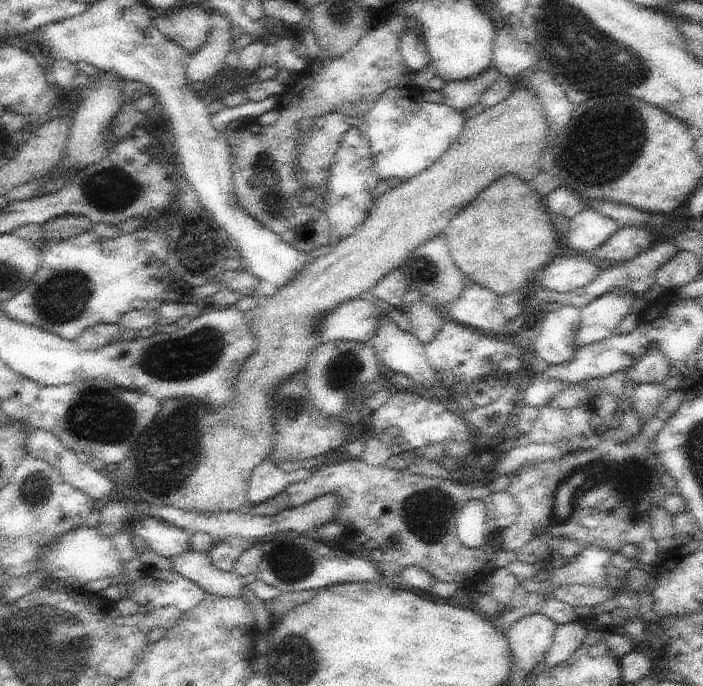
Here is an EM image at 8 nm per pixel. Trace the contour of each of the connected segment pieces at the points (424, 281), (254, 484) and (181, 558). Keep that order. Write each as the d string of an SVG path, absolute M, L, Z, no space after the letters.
M442 232L429 238L410 253L406 262L401 266L410 283L410 288L422 292L424 300L432 303L443 312L445 306L457 300L466 286L465 274L456 266L454 259L450 256L447 238Z
M268 457L264 462L261 462L252 472L251 481L249 482L248 496L250 502L255 506L280 494L285 491L288 486L294 484L298 481L305 481L308 477L313 475L314 469L298 468L298 470L285 472L279 467L270 457Z
M186 549L182 554L168 559L178 574L200 586L205 593L237 597L245 588L242 576L234 571L216 568L209 553Z

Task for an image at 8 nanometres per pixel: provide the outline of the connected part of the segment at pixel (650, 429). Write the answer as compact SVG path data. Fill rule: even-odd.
M685 390L671 391L664 404L660 406L656 416L653 416L645 425L642 425L640 434L627 443L616 442L611 437L600 440L593 450L574 451L566 453L557 461L542 461L534 466L521 465L518 470L508 475L508 492L516 499L521 511L519 519L504 532L501 532L501 550L520 550L526 542L536 536L536 532L545 526L552 532L553 538L567 536L574 539L582 549L589 544L611 548L613 552L619 551L623 543L632 543L638 547L637 557L642 566L655 564L657 555L657 542L653 535L653 526L650 520L650 511L653 496L661 485L656 465L659 463L655 450L655 438L658 431L668 422L674 411L680 406Z

